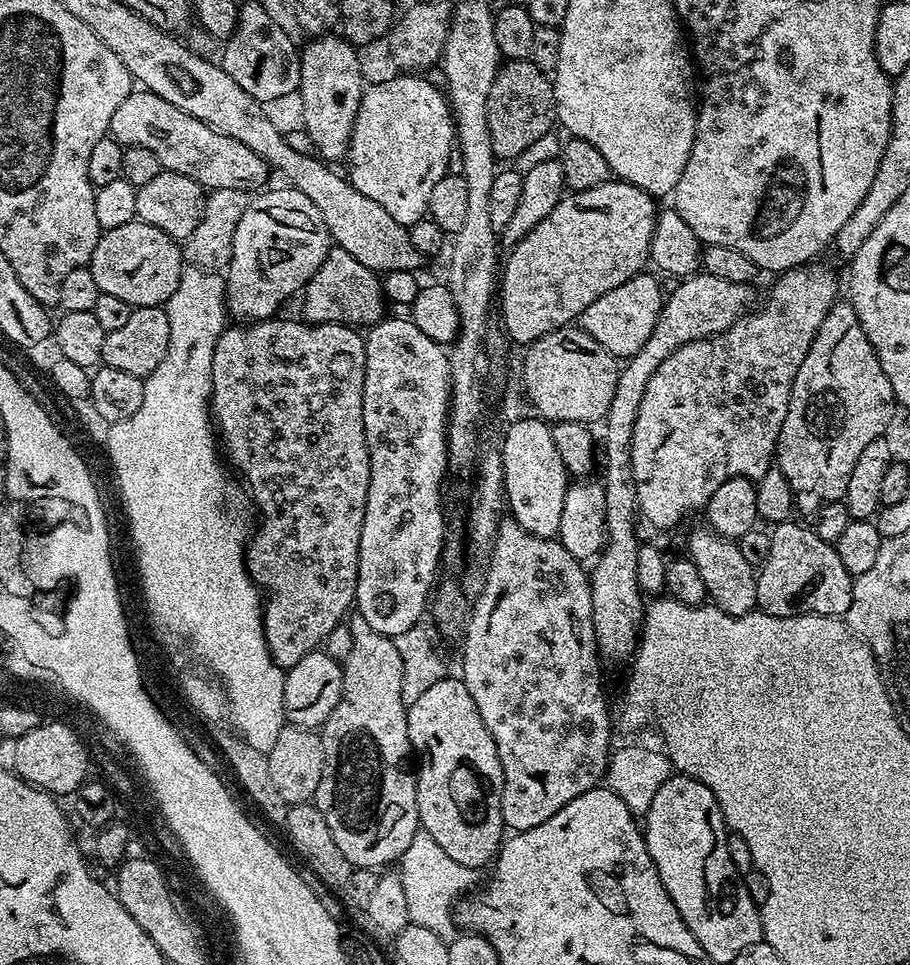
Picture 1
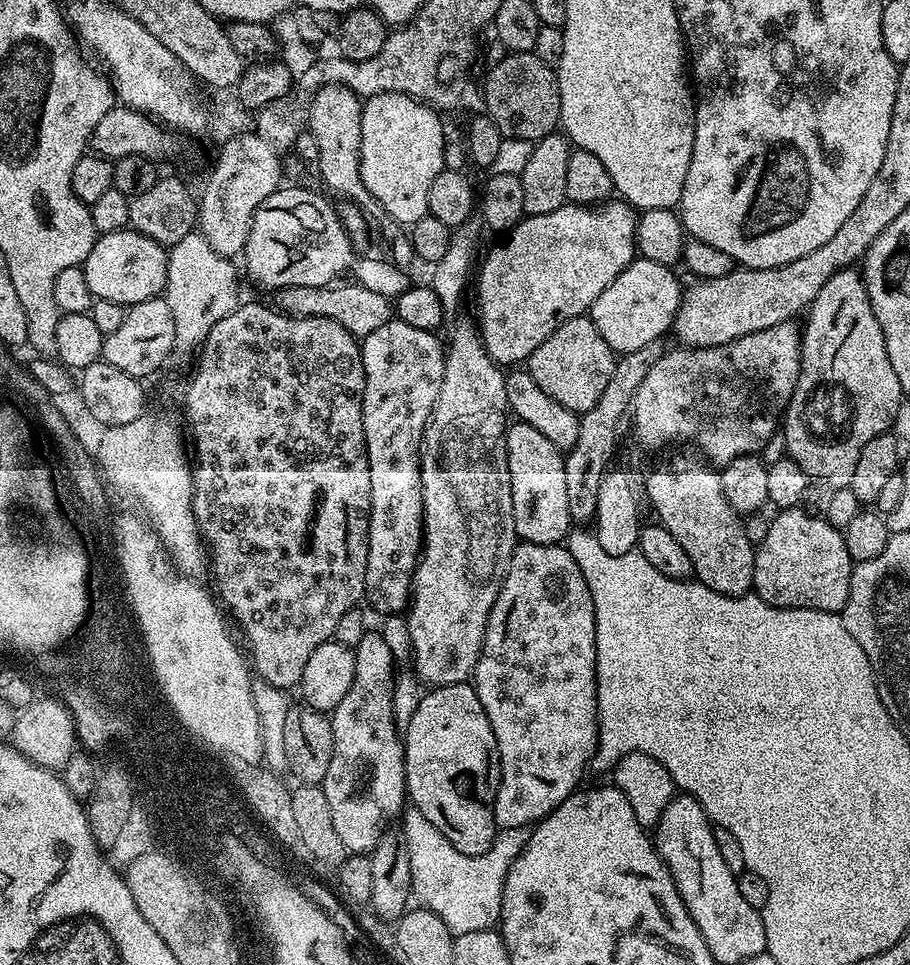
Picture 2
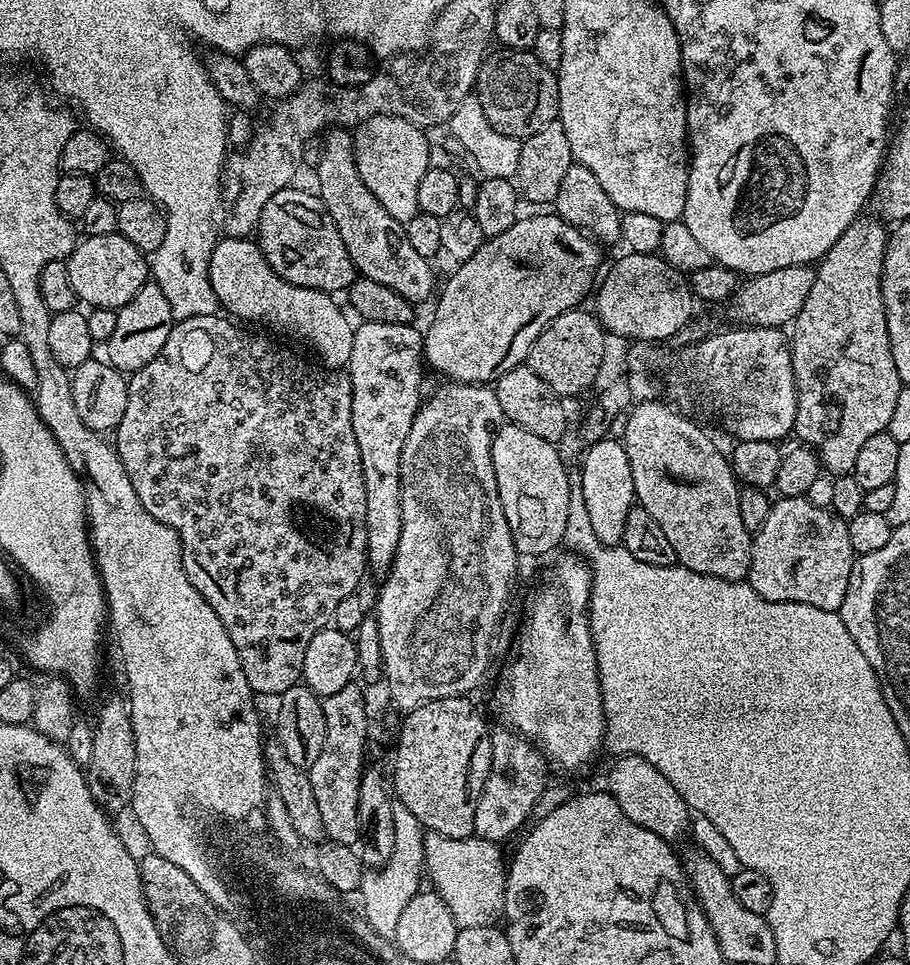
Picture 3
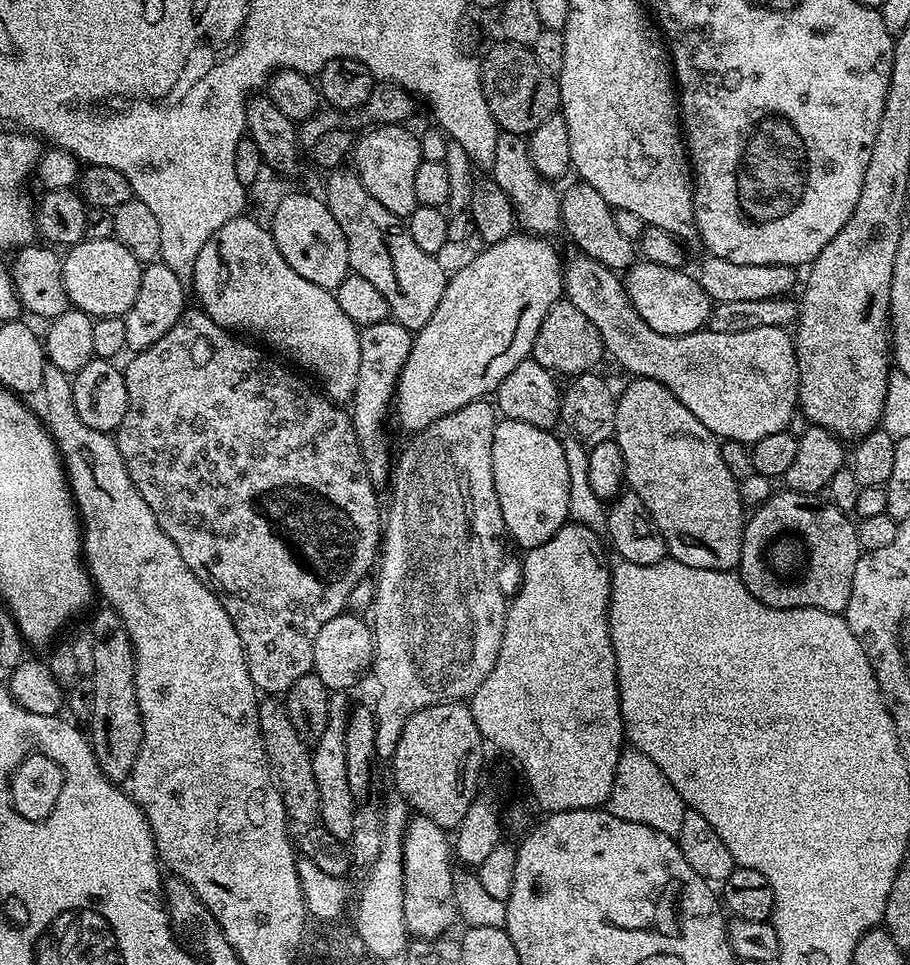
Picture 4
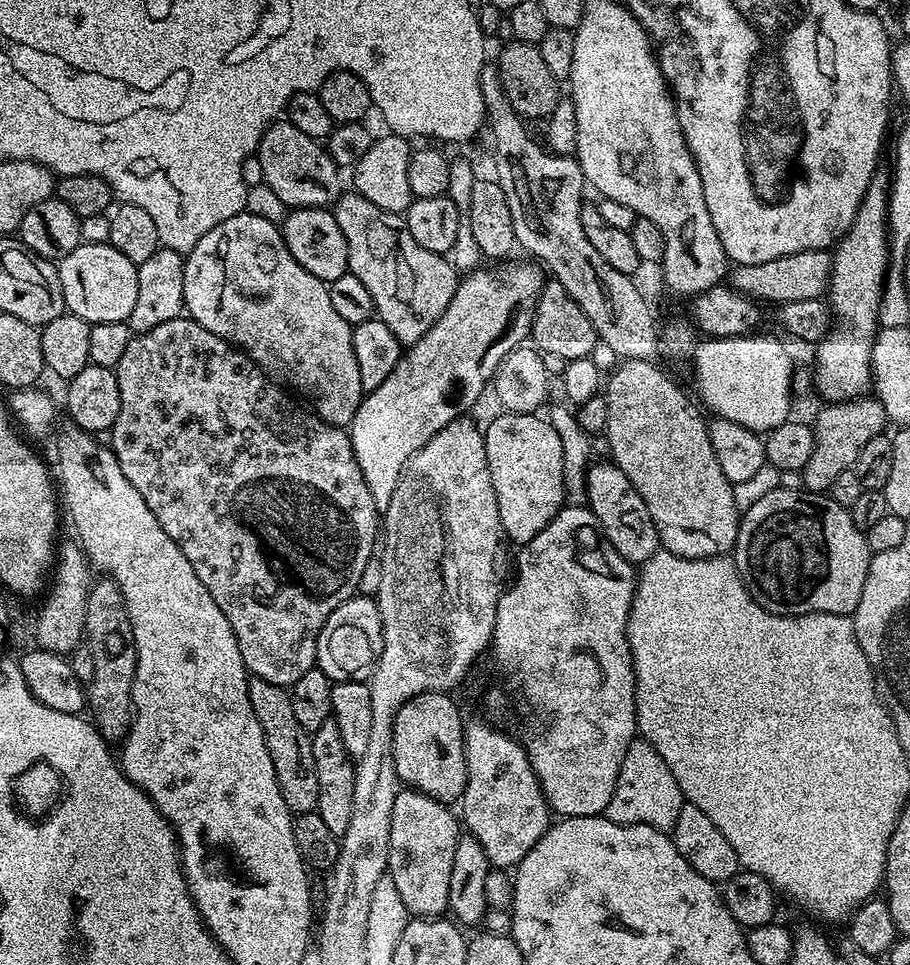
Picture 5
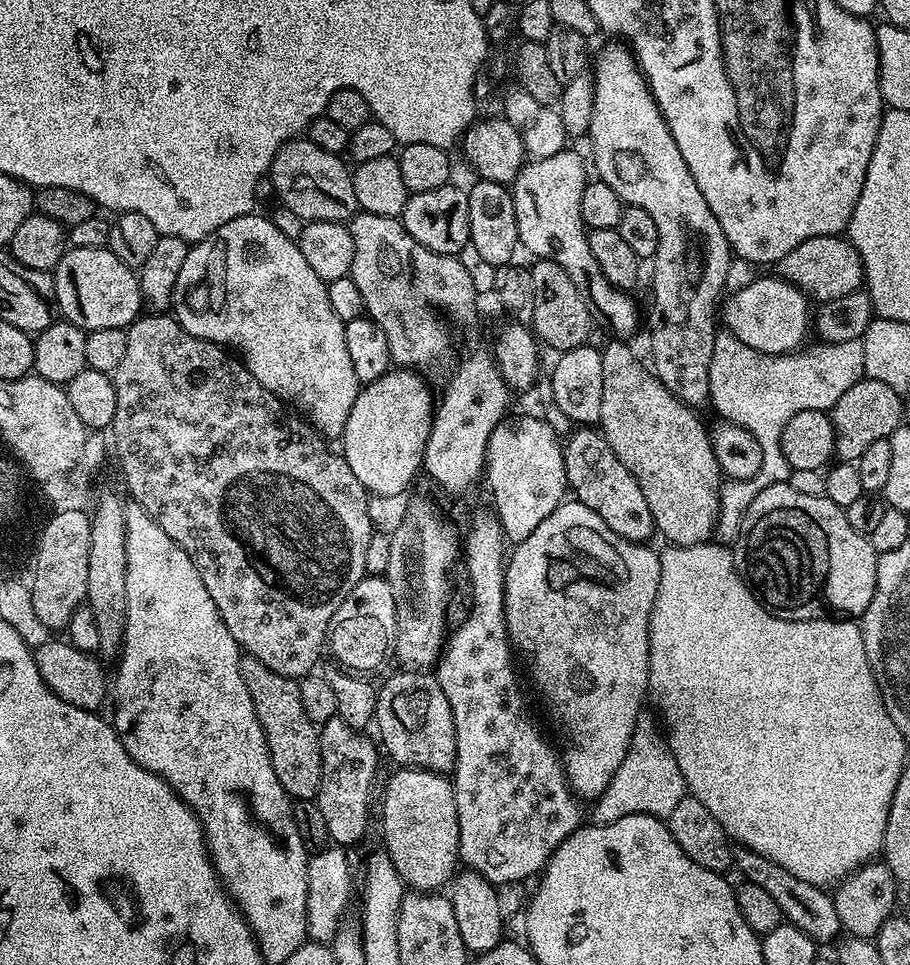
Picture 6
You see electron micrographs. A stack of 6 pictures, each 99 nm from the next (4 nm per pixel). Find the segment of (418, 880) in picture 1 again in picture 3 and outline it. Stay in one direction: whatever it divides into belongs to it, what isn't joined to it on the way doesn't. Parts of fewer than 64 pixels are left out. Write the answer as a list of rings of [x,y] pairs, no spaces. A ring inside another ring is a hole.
[[[437,832],[425,833],[424,865],[433,889],[447,904],[459,929],[495,927],[505,910],[506,862],[501,845],[493,840],[471,836],[467,839],[446,838]]]

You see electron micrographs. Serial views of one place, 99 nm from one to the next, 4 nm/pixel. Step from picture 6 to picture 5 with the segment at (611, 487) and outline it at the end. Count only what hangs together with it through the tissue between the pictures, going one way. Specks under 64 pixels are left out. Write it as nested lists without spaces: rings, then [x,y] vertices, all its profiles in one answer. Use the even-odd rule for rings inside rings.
[[[593,463],[588,468],[587,507],[598,518],[604,537],[633,566],[642,566],[654,553],[661,551],[660,535],[654,526],[654,518],[650,518],[650,510],[646,510],[646,502],[642,502],[642,494],[634,490],[630,478],[622,474],[617,464]]]

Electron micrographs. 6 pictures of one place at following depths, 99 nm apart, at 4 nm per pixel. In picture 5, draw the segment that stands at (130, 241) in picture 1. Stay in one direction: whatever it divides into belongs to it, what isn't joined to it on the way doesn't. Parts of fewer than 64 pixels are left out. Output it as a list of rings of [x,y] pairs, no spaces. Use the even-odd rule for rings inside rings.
[[[81,242],[70,254],[59,261],[60,281],[64,306],[90,325],[102,322],[125,322],[134,302],[138,302],[138,267],[126,254],[111,244],[86,244]]]

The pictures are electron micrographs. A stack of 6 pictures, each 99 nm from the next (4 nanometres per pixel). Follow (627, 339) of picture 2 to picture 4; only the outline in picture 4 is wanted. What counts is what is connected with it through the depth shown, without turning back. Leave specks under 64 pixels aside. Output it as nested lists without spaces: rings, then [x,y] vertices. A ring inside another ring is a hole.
[[[641,259],[627,269],[626,275],[623,277],[624,289],[628,291],[628,297],[634,310],[638,310],[638,314],[642,314],[642,322],[646,322],[646,326],[650,326],[650,330],[667,336],[681,336],[699,332],[707,325],[708,316],[712,313],[714,303],[699,284],[697,277],[692,274],[687,276],[686,273],[687,271],[678,268],[658,266],[658,262],[650,262],[645,259]]]

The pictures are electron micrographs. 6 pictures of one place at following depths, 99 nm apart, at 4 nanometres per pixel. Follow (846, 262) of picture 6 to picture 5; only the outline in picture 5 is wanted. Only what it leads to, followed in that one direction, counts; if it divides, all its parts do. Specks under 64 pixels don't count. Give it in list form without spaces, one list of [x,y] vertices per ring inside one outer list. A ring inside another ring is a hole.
[[[799,251],[798,254],[774,258],[769,262],[735,265],[729,273],[728,282],[739,295],[746,298],[781,304],[805,298],[819,299],[827,289],[831,272],[832,258],[829,251]]]

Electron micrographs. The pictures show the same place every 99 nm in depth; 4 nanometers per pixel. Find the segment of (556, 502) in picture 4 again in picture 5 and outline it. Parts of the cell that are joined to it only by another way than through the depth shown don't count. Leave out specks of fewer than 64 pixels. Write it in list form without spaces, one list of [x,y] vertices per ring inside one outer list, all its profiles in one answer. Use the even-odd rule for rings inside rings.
[[[501,411],[483,429],[486,446],[486,462],[490,466],[490,482],[494,482],[494,494],[498,498],[498,518],[505,537],[508,536],[523,546],[542,530],[546,530],[549,522],[555,518],[560,509],[565,507],[564,479],[562,478],[562,438],[558,438],[558,430],[543,415],[530,412]]]

